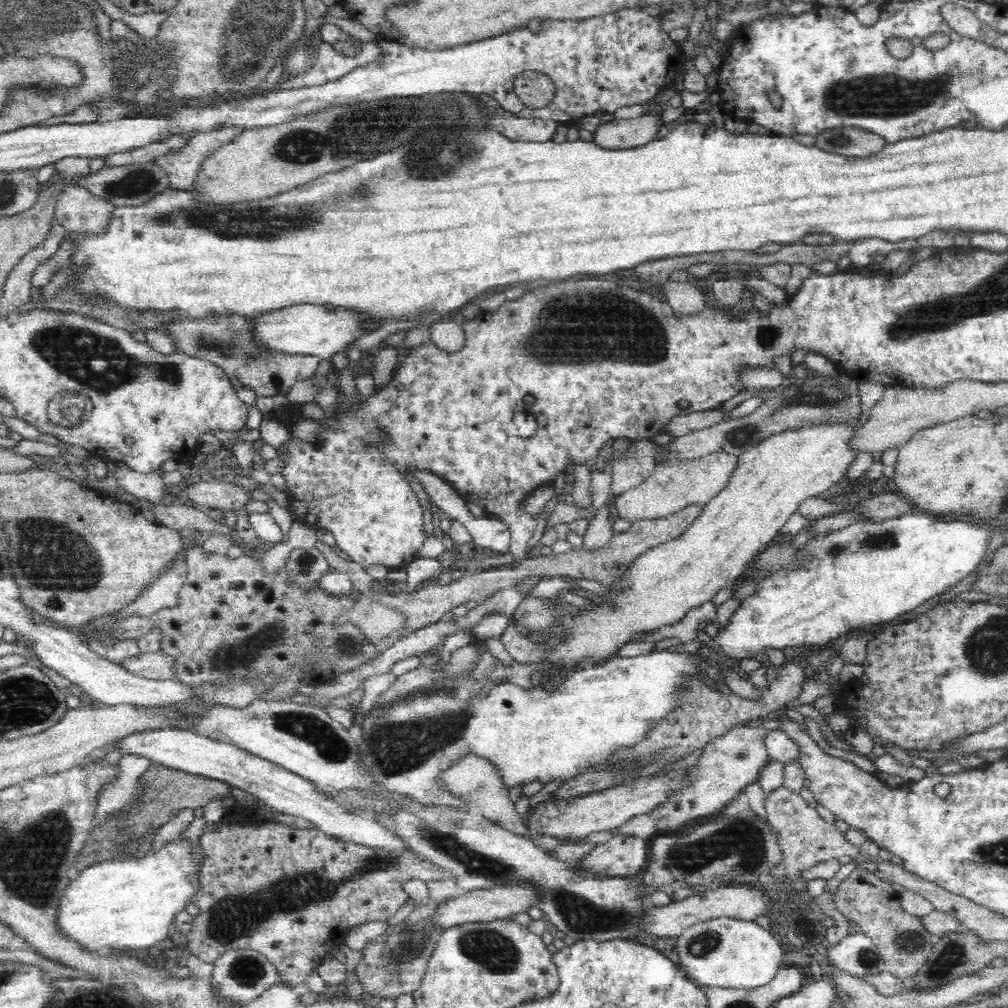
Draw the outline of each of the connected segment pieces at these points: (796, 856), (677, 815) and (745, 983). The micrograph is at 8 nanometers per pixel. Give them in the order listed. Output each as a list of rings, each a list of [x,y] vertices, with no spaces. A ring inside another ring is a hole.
[[[778,788],[765,802],[768,814],[769,826],[778,832],[779,843],[785,854],[784,860],[773,870],[774,876],[788,876],[796,879],[800,870],[812,868],[814,864],[830,858],[840,858],[849,855],[856,858],[860,848],[847,842],[845,834],[837,830],[837,826],[827,823],[808,807],[806,802],[798,794],[793,794],[786,788]]]
[[[737,725],[723,735],[716,737],[704,746],[704,752],[698,761],[698,778],[696,782],[672,796],[668,802],[658,806],[654,812],[636,816],[632,818],[626,826],[620,826],[616,830],[606,832],[596,832],[577,840],[569,840],[570,861],[577,860],[588,850],[595,846],[608,842],[612,837],[628,836],[646,839],[658,830],[668,830],[668,828],[678,828],[685,823],[707,816],[716,810],[723,810],[733,799],[736,799],[745,787],[756,783],[761,771],[768,765],[769,755],[764,746],[762,738],[767,730],[761,727],[747,727]]]
[[[730,917],[713,918],[689,926],[677,938],[676,952],[680,956],[679,964],[684,968],[684,974],[688,978],[696,984],[724,989],[754,989],[768,984],[781,969],[782,954],[785,953],[773,930],[766,930],[752,920]]]

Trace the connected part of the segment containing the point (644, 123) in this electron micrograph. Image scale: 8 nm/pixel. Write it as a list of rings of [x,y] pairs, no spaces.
[[[660,114],[622,119],[604,123],[593,133],[594,142],[610,149],[627,149],[644,146],[655,140],[658,131],[666,124]]]

